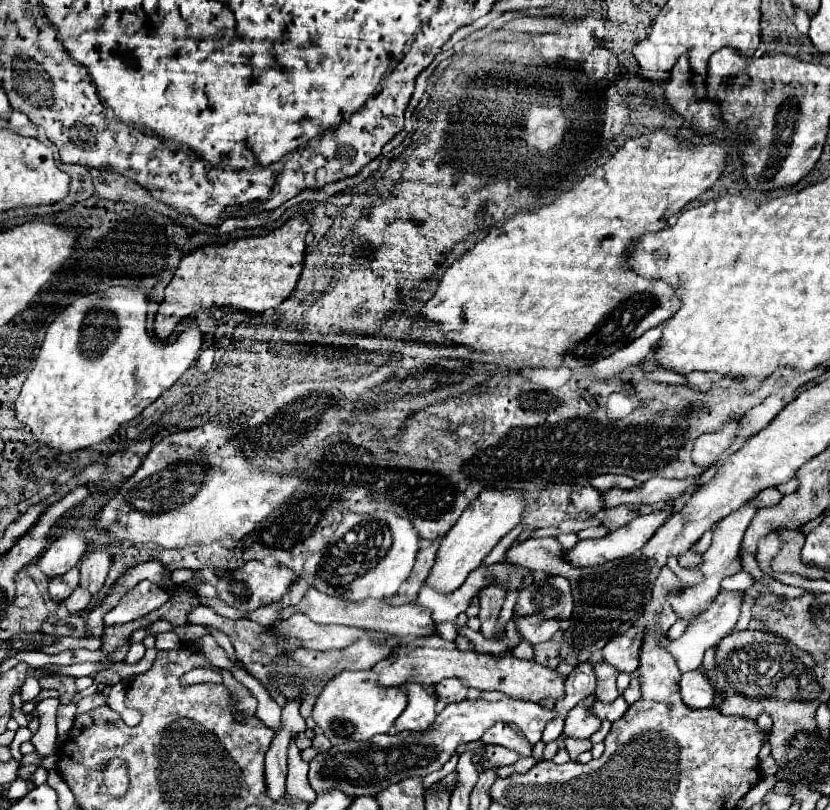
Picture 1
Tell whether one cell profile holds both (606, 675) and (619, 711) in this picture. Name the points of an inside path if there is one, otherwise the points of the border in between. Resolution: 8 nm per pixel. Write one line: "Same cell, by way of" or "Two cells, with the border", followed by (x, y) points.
Two cells, with the border (598, 700), (606, 704), (612, 703), (613, 701), (615, 701), (615, 699), (617, 699), (617, 697), (620, 697), (621, 695)

